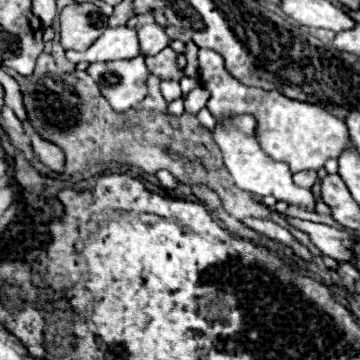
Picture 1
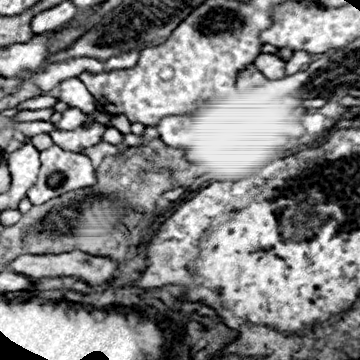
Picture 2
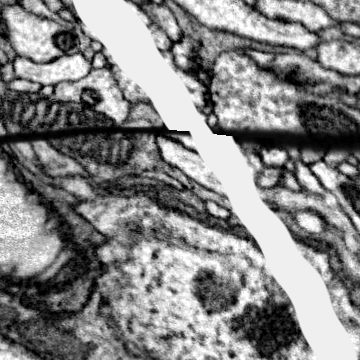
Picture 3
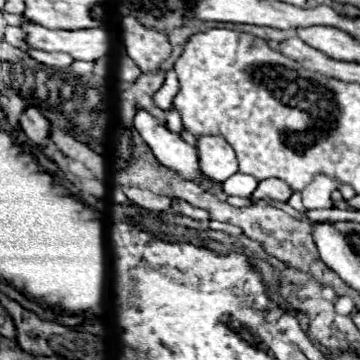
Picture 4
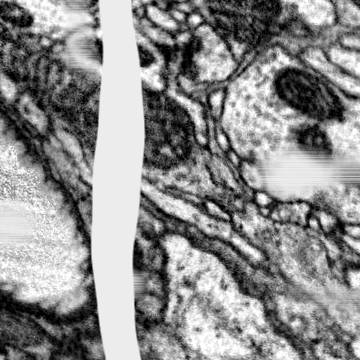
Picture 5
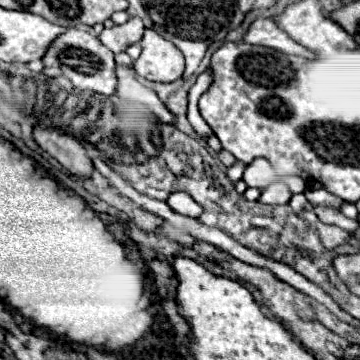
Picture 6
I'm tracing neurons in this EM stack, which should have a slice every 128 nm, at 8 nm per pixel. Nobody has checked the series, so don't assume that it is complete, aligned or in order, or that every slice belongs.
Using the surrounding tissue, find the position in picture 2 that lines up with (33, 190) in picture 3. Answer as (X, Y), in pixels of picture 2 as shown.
(113, 296)

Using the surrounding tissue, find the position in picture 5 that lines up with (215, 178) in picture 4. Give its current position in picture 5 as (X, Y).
(248, 188)

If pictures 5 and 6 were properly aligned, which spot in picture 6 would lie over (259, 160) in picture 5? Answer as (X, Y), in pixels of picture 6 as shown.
(240, 149)

